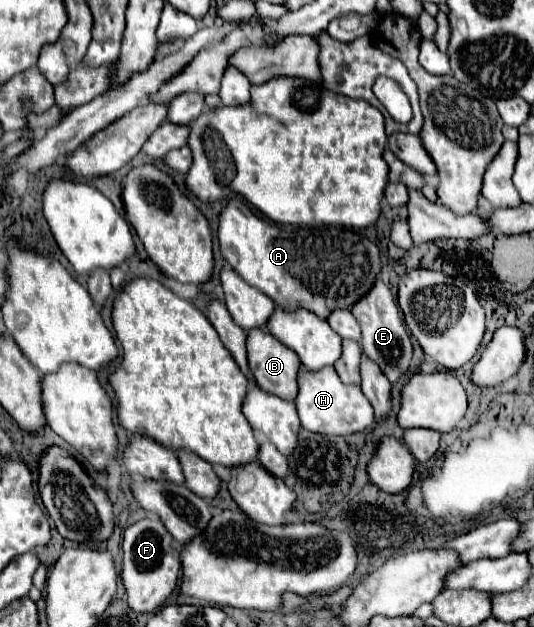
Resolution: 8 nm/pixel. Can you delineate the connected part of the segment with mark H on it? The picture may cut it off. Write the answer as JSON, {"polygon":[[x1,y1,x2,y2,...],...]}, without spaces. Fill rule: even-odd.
{"polygon":[[327,366,319,372,309,372,305,368,299,368,297,372,297,414,301,420,301,426,309,432,317,434,329,434,329,436,345,436,353,432,361,432,375,424,373,408,369,400,363,396,359,384,343,384,335,372,333,366]]}

